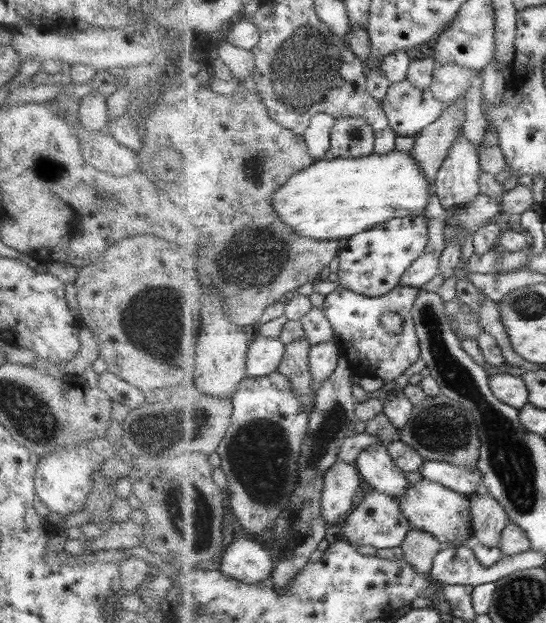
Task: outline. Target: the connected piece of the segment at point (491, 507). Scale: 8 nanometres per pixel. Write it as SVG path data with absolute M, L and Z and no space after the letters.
M484 489L469 496L469 500L475 542L489 547L500 545L503 529L511 521L505 507Z

